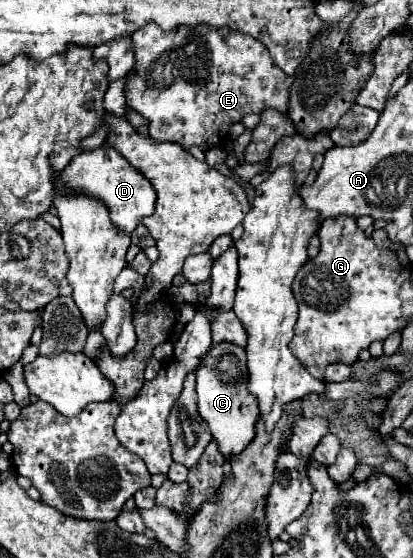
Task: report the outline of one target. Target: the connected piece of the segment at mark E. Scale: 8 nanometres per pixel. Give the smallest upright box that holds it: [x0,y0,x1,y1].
[124,25,294,151]

